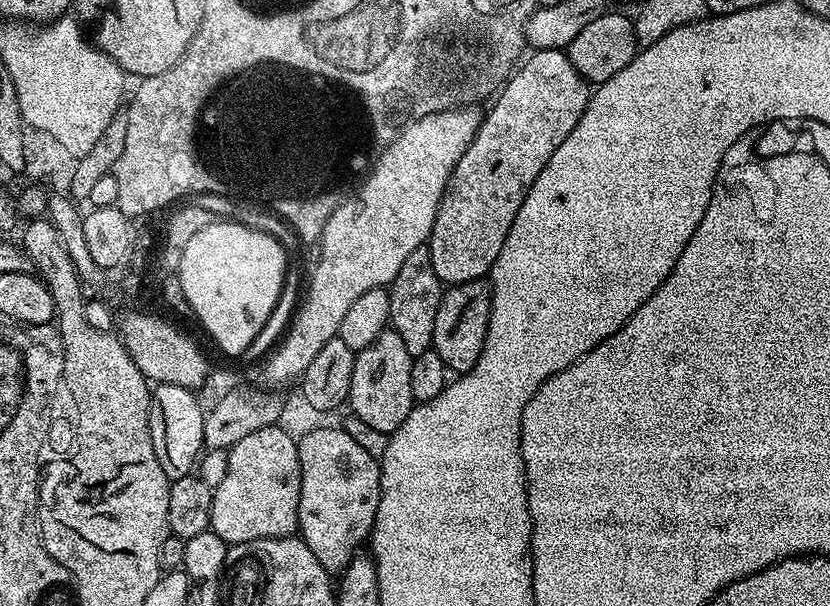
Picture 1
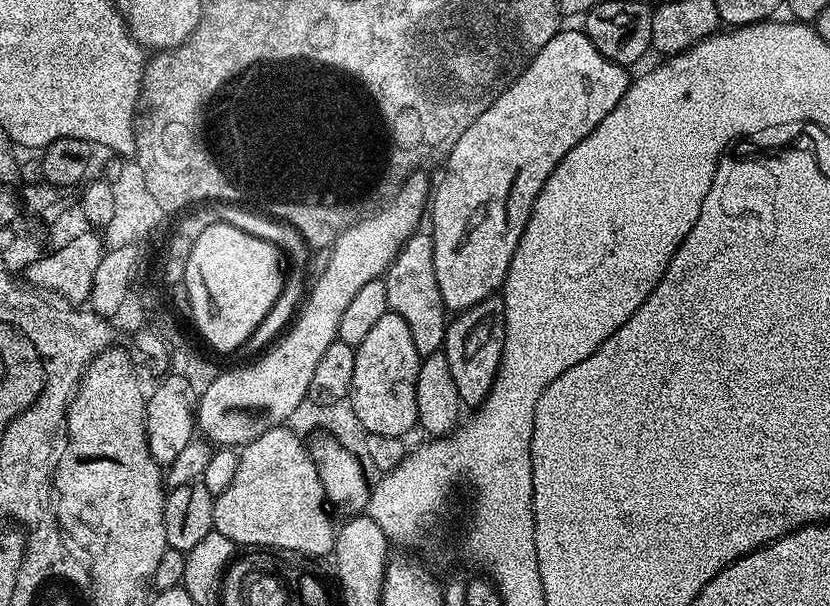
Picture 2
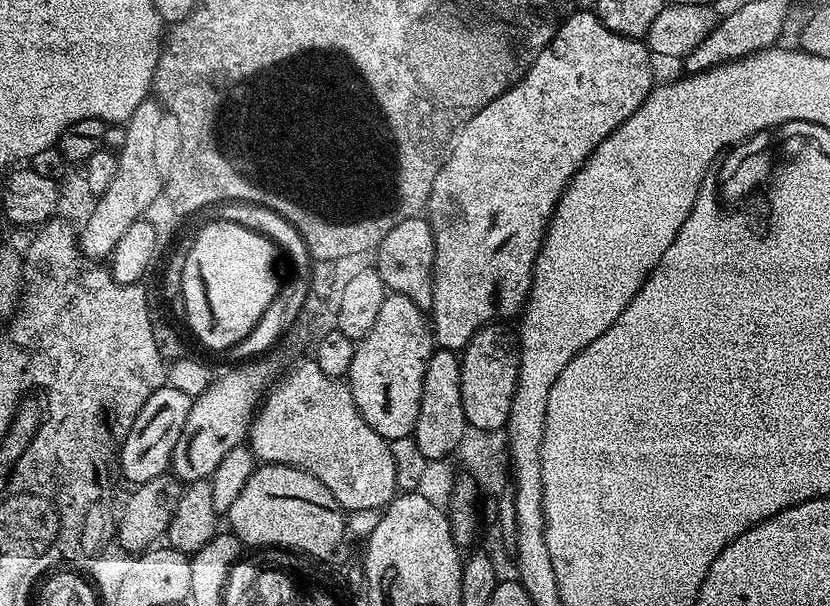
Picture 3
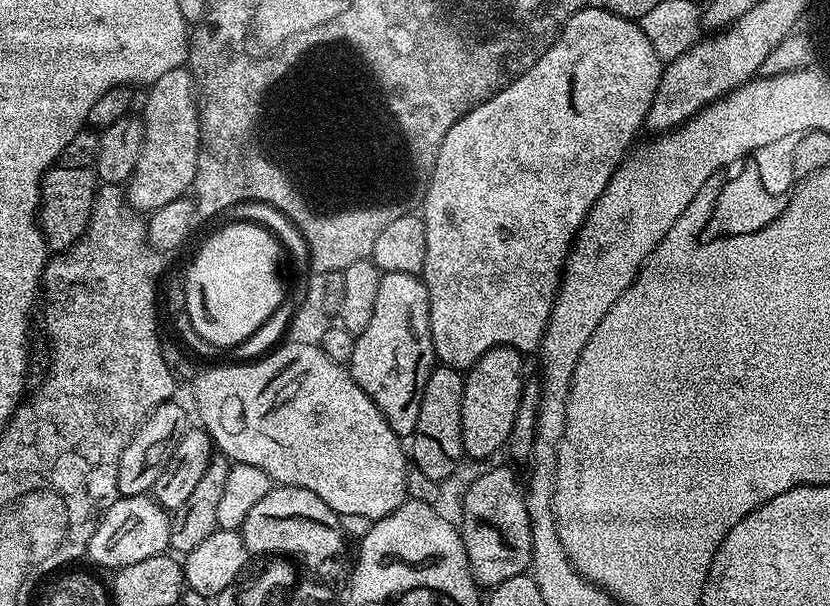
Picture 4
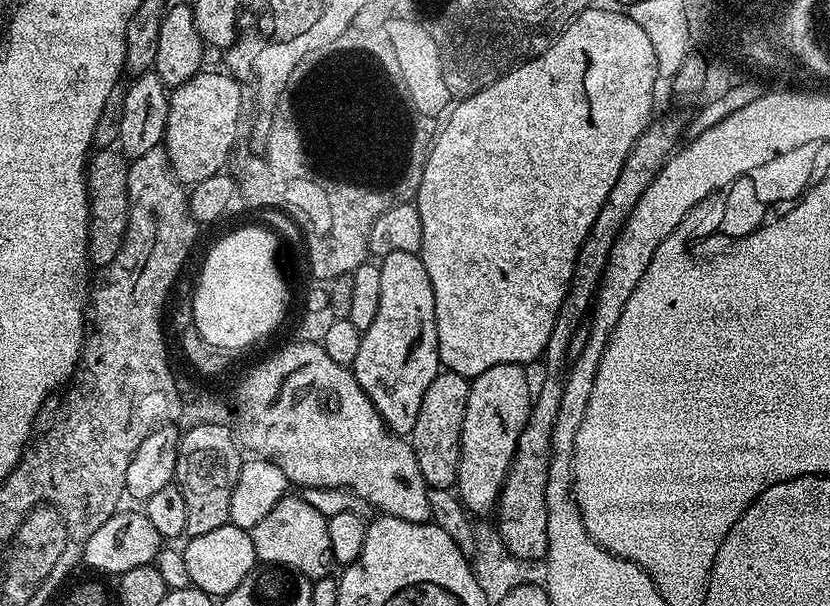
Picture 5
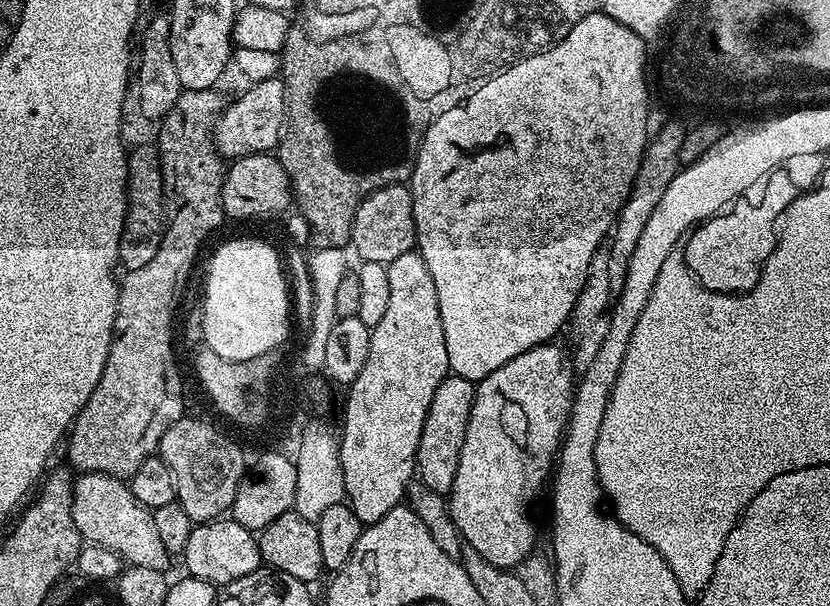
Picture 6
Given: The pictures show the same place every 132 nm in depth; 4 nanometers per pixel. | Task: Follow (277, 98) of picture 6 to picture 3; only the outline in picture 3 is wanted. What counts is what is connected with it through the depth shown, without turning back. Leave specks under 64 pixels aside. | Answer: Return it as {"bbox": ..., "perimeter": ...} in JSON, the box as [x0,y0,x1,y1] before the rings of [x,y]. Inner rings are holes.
{"bbox":[78,98,166,261],"perimeter":[[[149,98],[138,106],[138,110],[134,110],[131,116],[127,117],[124,124],[126,144],[121,146],[118,151],[117,174],[115,174],[110,186],[107,187],[106,192],[96,197],[94,212],[84,220],[78,232],[79,246],[89,260],[107,261],[111,257],[114,246],[118,246],[118,238],[122,238],[122,234],[126,234],[126,229],[134,226],[134,222],[145,215],[150,204],[162,195],[161,161],[156,160],[156,143],[160,140],[160,123],[163,122],[164,116],[166,120],[166,112],[160,101]]]}

